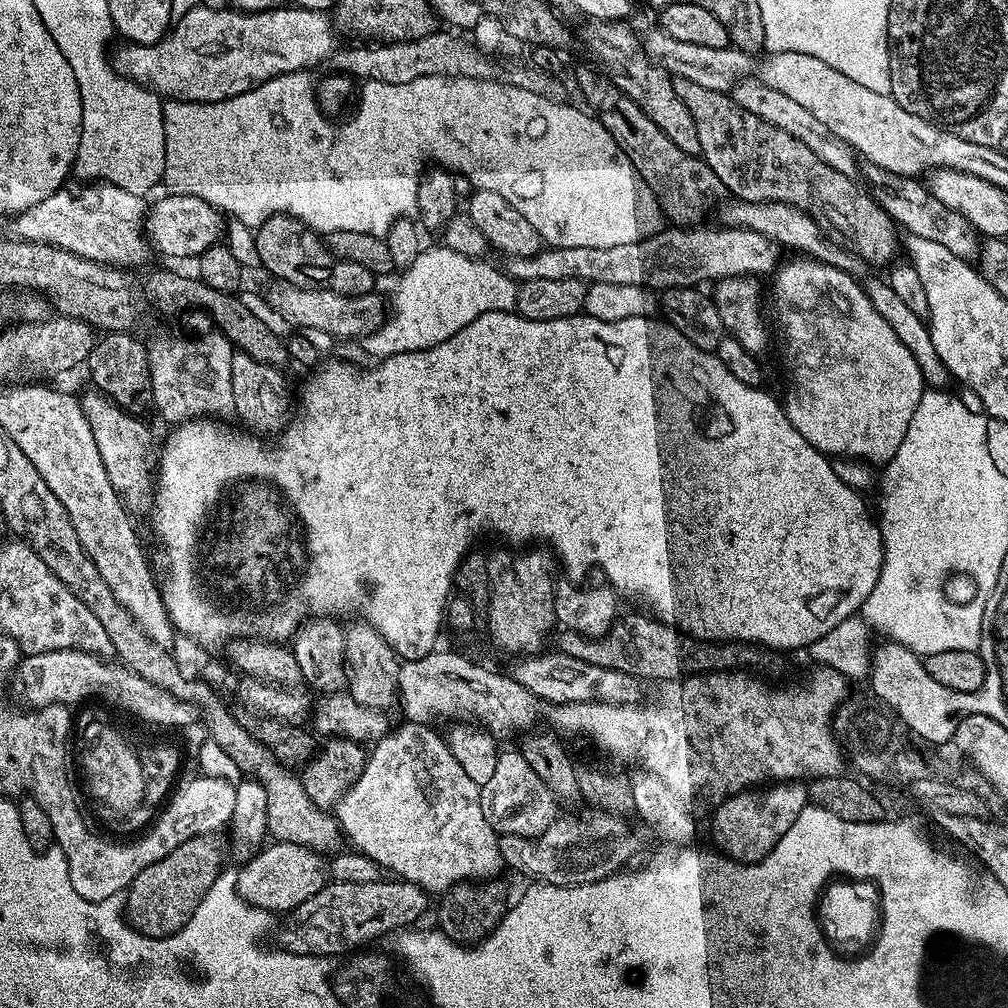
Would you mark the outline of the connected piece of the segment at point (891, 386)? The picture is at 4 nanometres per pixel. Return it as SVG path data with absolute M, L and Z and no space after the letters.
M798 258L802 260L792 260L781 263L779 267L771 273L770 279L772 279L772 308L770 304L770 312L776 315L776 324L774 320L774 328L780 331L780 348L784 351L784 360L788 363L788 380L792 385L788 388L788 393L782 396L782 403L784 406L784 412L790 418L790 422L794 426L794 430L798 430L798 434L802 434L802 438L806 438L806 442L810 442L810 446L814 446L820 452L823 452L825 456L829 458L847 458L850 460L863 460L865 464L873 466L887 465L889 460L894 458L894 454L898 454L898 446L902 446L902 438L906 438L906 430L910 430L910 418L914 418L914 410L918 410L918 402L922 398L922 394L926 391L926 385L922 378L922 370L918 370L918 362L914 362L914 354L910 354L910 350L906 350L906 346L902 346L902 341L898 339L898 334L894 334L894 330L890 330L890 325L886 322L886 318L882 318L882 314L878 314L878 310L874 310L874 306L870 302L870 298L864 292L864 285L857 277L843 272L842 270L835 268L830 264L823 264L819 260L813 258Z

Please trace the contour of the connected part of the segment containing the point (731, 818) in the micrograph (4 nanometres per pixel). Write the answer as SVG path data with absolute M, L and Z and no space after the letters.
M776 782L759 790L726 798L711 813L712 840L717 849L742 864L753 864L772 855L774 846L794 826L794 818L809 807L808 789L800 782Z

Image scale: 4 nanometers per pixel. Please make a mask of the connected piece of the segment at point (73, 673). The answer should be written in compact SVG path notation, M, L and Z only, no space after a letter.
M77 648L25 655L16 666L10 688L14 696L16 691L15 699L29 709L45 708L51 704L83 705L88 702L83 700L101 696L106 703L113 704L116 708L125 708L138 719L145 720L148 724L161 724L164 728L184 728L187 724L196 724L198 720L198 709L194 704L146 682L145 678L139 677L120 662L109 662L94 652L83 652Z

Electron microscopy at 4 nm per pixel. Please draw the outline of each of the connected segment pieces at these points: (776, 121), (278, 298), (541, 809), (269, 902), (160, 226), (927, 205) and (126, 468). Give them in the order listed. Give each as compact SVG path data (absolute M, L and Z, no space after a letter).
M752 82L737 83L730 93L732 100L742 110L748 110L750 114L762 118L762 121L770 122L770 126L778 126L783 132L798 138L800 142L810 146L810 150L814 150L814 154L818 154L818 158L822 158L822 162L826 162L826 166L838 170L838 174L846 174L850 177L857 175L858 153L856 149L830 130L826 130L826 126L822 126L822 122L818 122L818 118L814 118L814 114L810 114L810 110L804 109L799 102L793 102L791 98L786 98L786 94L778 94L770 86L759 82L748 83Z
M273 279L271 283L266 291L266 299L278 314L282 314L285 322L296 330L322 330L323 334L348 340L351 336L363 338L369 332L379 330L386 319L386 300L376 296L375 291L367 292L364 296L347 296L321 288L296 288L285 280Z
M519 750L501 751L490 782L480 789L482 810L490 826L500 836L540 836L556 821L558 805L552 791L534 774L534 766L526 762Z
M287 842L269 843L250 859L243 861L236 872L236 889L246 903L273 914L287 914L306 898L314 898L318 890L329 883L330 873L323 855L306 846L291 845Z
M164 194L156 205L146 212L146 235L151 247L164 256L177 256L184 260L187 256L198 258L210 246L221 243L225 235L226 220L219 208L210 202L193 196Z
M869 162L863 165L862 176L863 172L865 178L868 179L867 187L870 189L872 198L876 200L893 224L899 226L903 231L905 228L908 236L938 242L941 246L946 246L946 250L958 254L958 258L969 262L975 261L979 257L982 240L972 223L966 218L962 218L962 214L958 214L958 210L950 210L950 206L938 202L938 198L934 198L927 183L921 182L914 176L894 174L882 166Z
M99 390L85 391L79 397L86 420L94 434L102 463L109 474L114 490L132 514L151 513L154 507L154 448L152 452L152 432L143 424L139 415L125 412L118 404L113 404Z

